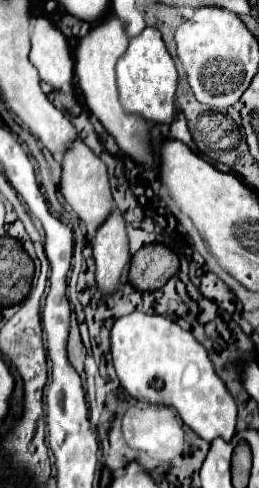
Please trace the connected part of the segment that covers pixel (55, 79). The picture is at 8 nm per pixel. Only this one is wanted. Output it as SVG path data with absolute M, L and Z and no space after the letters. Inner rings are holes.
M35 18L29 58L41 80L55 90L73 84L73 58L67 38L47 18Z

